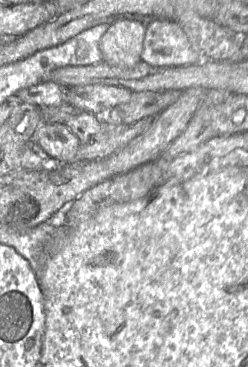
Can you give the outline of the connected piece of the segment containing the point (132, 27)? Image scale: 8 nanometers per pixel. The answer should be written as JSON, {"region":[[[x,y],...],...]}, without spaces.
{"region":[[[118,18],[101,37],[103,62],[120,68],[132,68],[141,61],[146,24],[140,19]]]}

